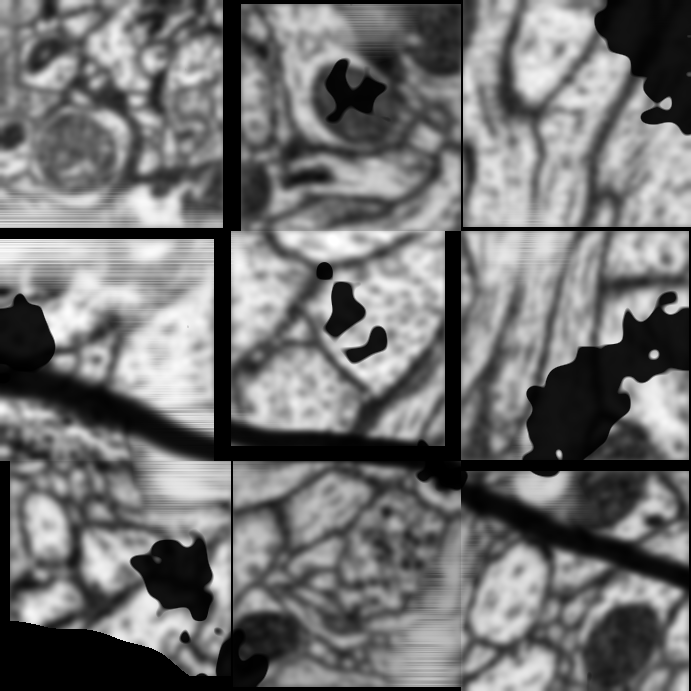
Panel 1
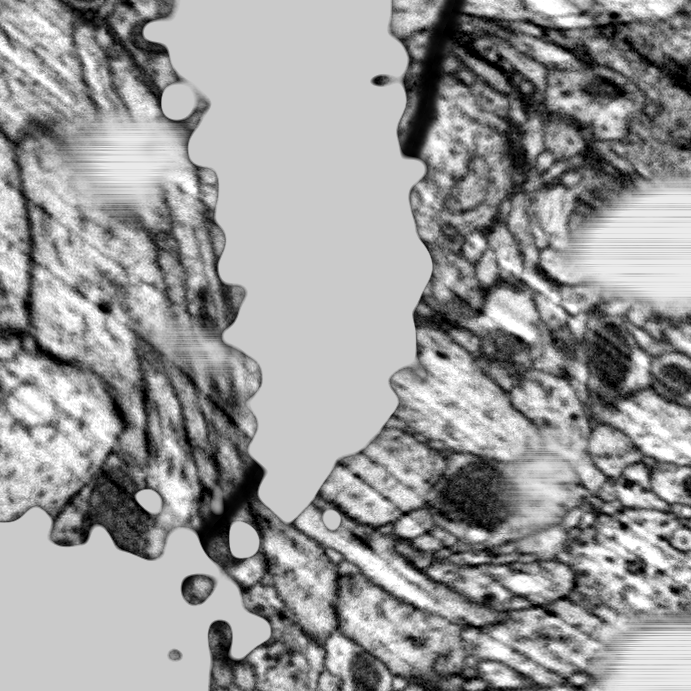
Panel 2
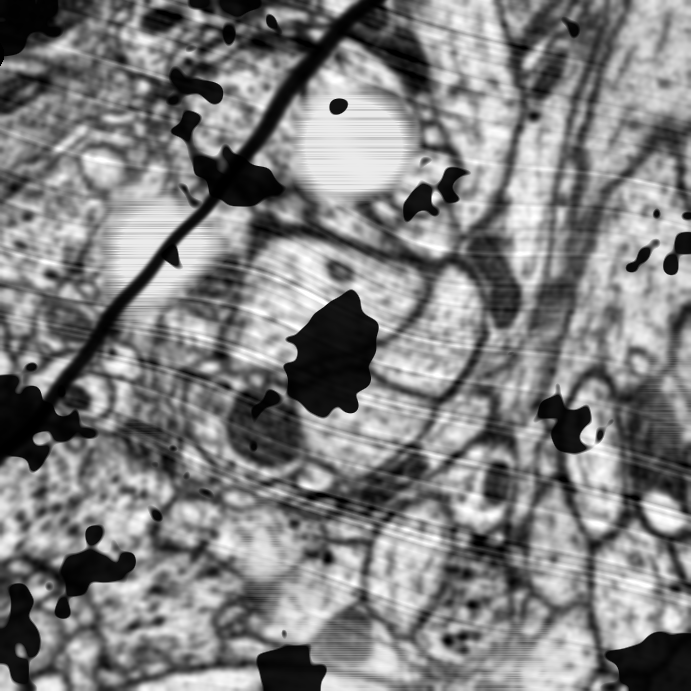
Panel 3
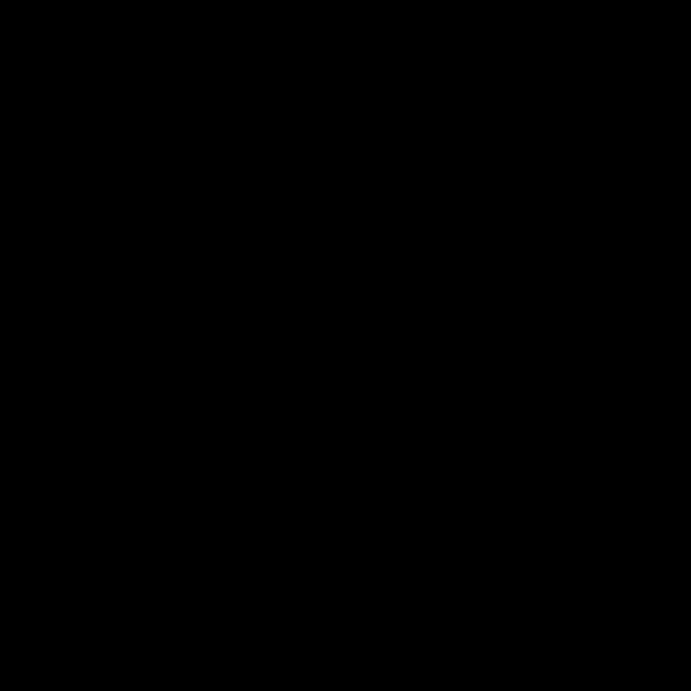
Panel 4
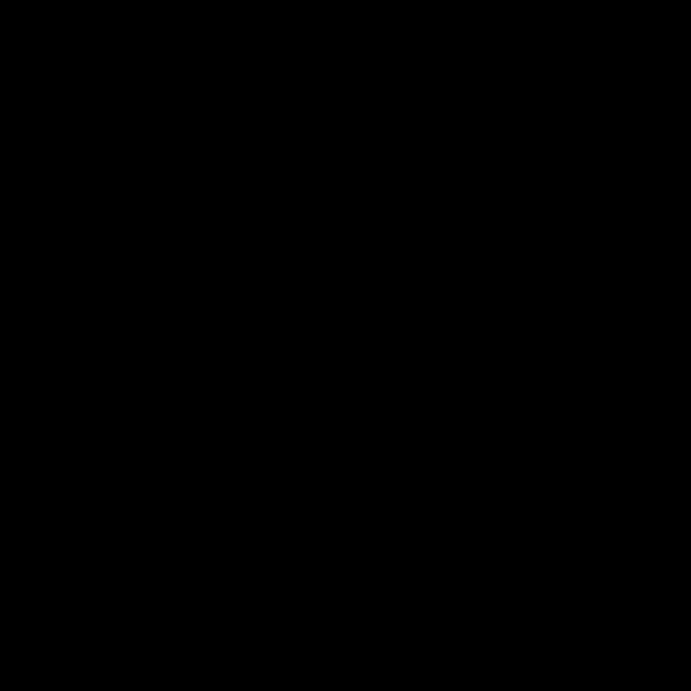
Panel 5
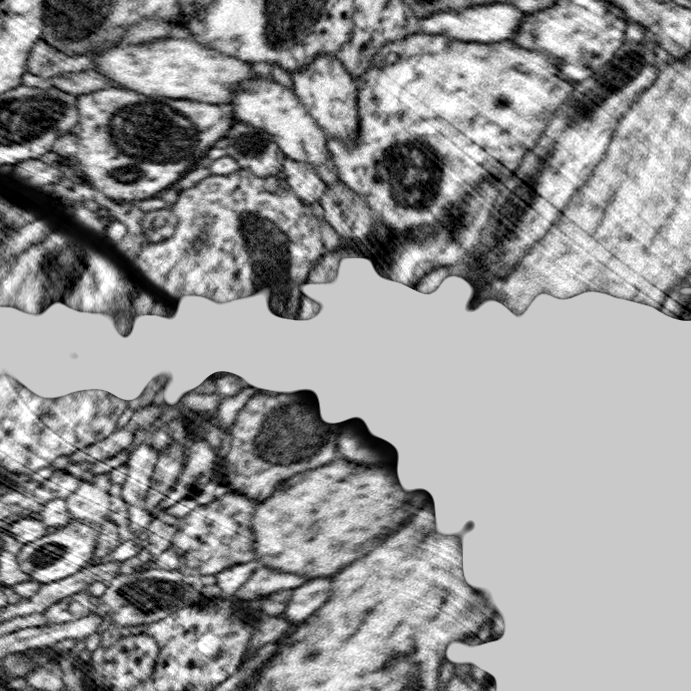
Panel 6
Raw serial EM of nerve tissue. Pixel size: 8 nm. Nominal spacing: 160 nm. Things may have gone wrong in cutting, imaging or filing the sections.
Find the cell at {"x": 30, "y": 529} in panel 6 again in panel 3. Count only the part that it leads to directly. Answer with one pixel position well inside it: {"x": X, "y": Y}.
{"x": 121, "y": 360}

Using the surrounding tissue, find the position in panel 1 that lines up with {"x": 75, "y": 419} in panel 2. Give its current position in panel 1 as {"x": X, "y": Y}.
{"x": 664, "y": 400}

